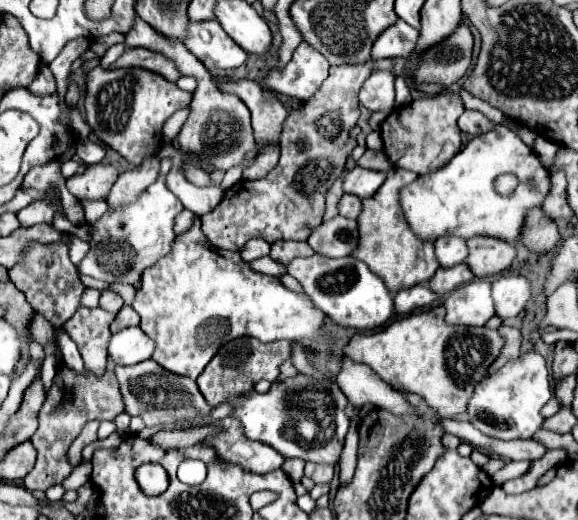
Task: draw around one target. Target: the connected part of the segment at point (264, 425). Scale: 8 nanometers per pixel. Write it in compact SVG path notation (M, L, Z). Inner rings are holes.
M299 373L296 377L290 377L286 381L276 381L272 383L272 387L266 393L258 393L258 391L248 391L244 395L234 395L226 401L228 405L232 405L232 415L234 419L240 421L244 435L248 439L260 441L260 443L268 443L272 445L276 451L280 451L284 457L300 457L304 461L314 461L314 463L338 463L342 447L344 447L344 437L350 429L350 419L346 415L346 407L348 407L348 397L342 395L340 387L336 385L336 381L332 379L311 379L310 377ZM296 389L328 389L330 397L336 403L336 413L334 413L334 425L332 431L322 431L320 425L310 417L310 415L302 415L300 411L292 409L290 403L286 403L290 399L290 393Z

